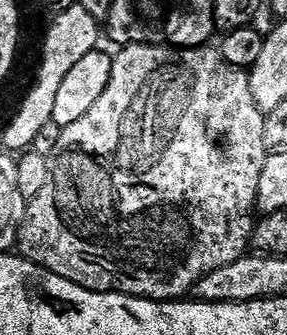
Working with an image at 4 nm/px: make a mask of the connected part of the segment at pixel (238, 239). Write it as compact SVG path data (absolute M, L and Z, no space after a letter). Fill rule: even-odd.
M125 45L117 53L120 54L115 54L112 57L110 83L106 87L106 91L102 91L102 96L98 98L98 103L94 103L94 107L90 107L90 111L86 111L86 115L82 115L82 119L78 119L78 123L70 123L61 128L60 138L56 144L54 156L51 158L52 170L50 171L50 179L46 183L46 187L42 187L39 195L27 202L24 211L24 222L20 224L18 249L27 261L32 261L35 265L41 265L43 269L49 269L54 275L58 275L78 287L88 289L91 293L125 293L131 297L145 297L148 301L175 301L177 299L184 299L195 290L196 284L202 278L210 275L210 271L218 271L218 267L226 267L249 252L252 240L252 226L254 224L252 213L255 214L257 212L256 196L258 195L258 179L262 179L262 167L269 156L266 151L266 143L262 139L264 113L258 107L258 103L254 103L254 95L250 91L248 73L238 67L234 67L230 63L226 63L226 59L220 54L219 48L177 49L166 45Z

